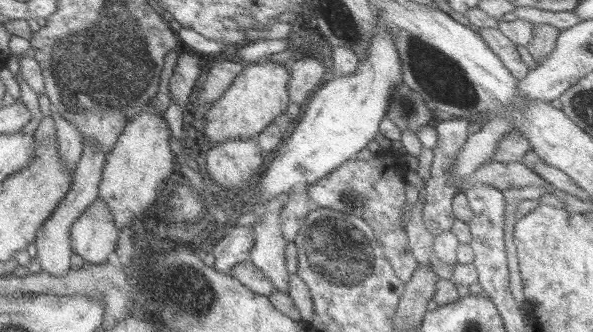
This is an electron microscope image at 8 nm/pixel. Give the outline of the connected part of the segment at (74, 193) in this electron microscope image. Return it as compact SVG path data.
M82 140L82 154L76 162L76 168L72 170L72 181L70 181L69 191L64 193L62 201L56 204L56 209L42 223L34 237L33 244L36 247L35 258L40 265L40 269L48 275L62 277L69 270L69 259L73 254L69 244L69 230L72 223L87 206L90 206L98 197L98 185L101 179L101 170L105 161L104 154L94 146L94 143Z

